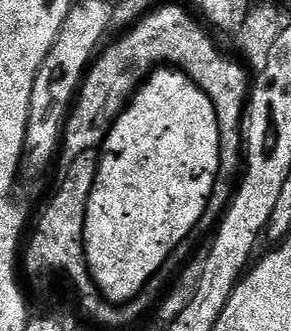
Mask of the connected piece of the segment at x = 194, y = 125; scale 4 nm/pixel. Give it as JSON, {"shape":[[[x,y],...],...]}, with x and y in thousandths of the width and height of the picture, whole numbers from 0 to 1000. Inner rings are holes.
{"shape":[[[546,202],[540,211],[519,215],[515,227],[478,254],[474,275],[450,290],[433,329],[399,356],[399,369],[378,387],[378,399],[344,450],[344,468],[333,474],[323,568],[302,598],[299,653],[289,671],[285,719],[309,834],[326,867],[381,918],[433,918],[464,894],[481,891],[491,864],[529,834],[546,831],[570,782],[591,770],[595,758],[649,728],[653,698],[691,671],[694,650],[708,640],[708,601],[735,580],[735,553],[749,544],[749,505],[763,495],[763,447],[770,447],[770,429],[756,417],[742,332],[729,320],[715,284],[701,284],[701,272],[670,260],[608,202]]]}

